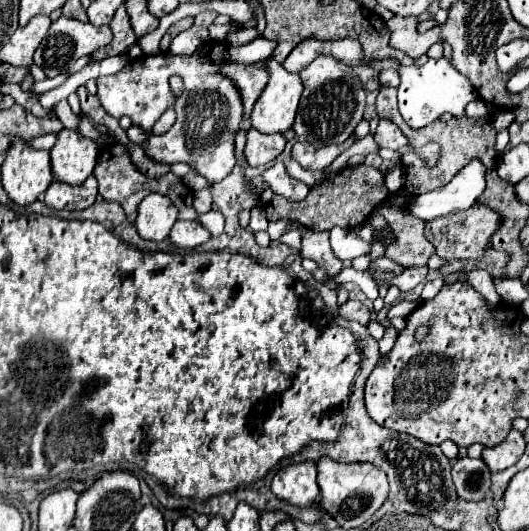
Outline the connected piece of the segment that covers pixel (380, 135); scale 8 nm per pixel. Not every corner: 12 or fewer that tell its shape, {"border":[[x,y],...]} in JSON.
{"border":[[379,121],[375,141],[379,147],[395,149],[409,145],[399,127]]}

